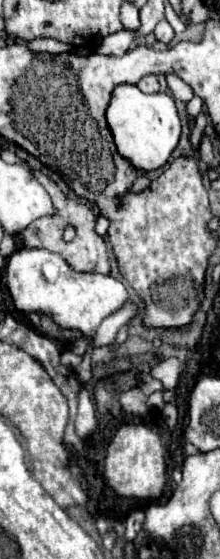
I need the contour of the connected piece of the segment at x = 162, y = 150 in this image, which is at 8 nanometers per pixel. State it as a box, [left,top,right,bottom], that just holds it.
[106,85,180,171]

